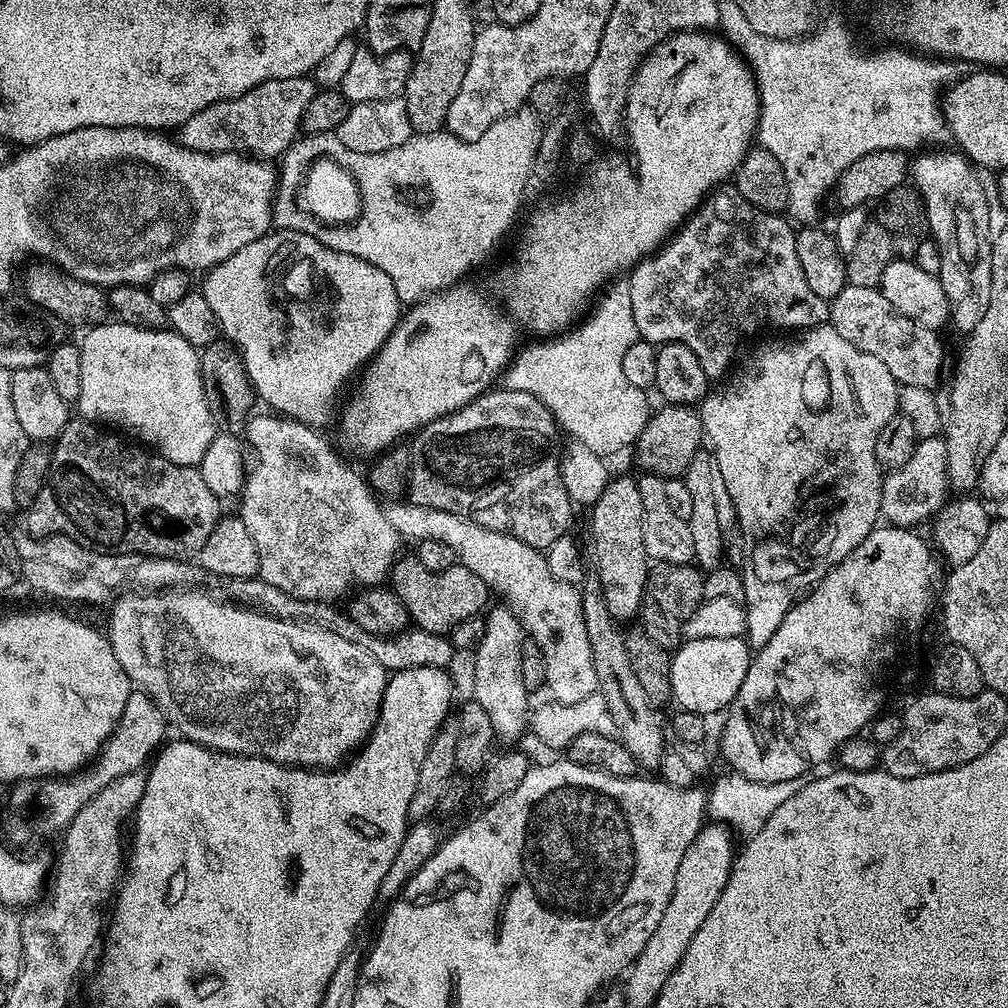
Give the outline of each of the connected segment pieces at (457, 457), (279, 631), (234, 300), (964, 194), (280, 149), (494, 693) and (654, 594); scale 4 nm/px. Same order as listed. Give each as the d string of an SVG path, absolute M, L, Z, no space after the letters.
M503 386L493 387L482 393L481 396L475 396L471 402L459 408L457 412L447 412L442 418L424 425L419 432L411 437L407 499L418 506L430 506L434 510L446 510L450 514L464 516L467 520L473 520L478 526L486 526L495 532L504 532L508 536L518 538L529 544L531 548L547 550L559 536L563 536L569 531L568 523L571 522L572 511L574 511L572 500L568 496L568 491L564 489L564 483L560 477L558 452L552 449L552 435L555 432L558 432L558 425L552 419L552 411L536 395L526 394L522 390L510 390Z
M165 590L163 592L145 592L143 594L124 594L111 605L106 635L114 652L114 658L122 666L128 679L139 691L145 692L156 705L164 711L164 719L177 728L185 740L193 740L204 748L214 752L233 752L236 756L258 756L262 760L273 760L289 768L315 768L327 770L347 761L372 735L376 719L380 717L380 702L384 697L384 688L388 685L389 673L362 646L338 638L338 634L329 634L326 630L309 630L306 626L294 626L292 622L282 622L266 614L246 608L227 598L219 600L216 596L207 596L204 592L184 592L188 590Z
M295 228L269 230L262 238L250 242L250 246L242 246L242 250L238 250L238 254L234 254L230 258L226 258L226 262L215 264L205 276L208 277L204 280L202 291L206 302L210 302L210 310L214 310L223 339L238 349L255 395L261 401L264 399L272 407L269 409L273 413L290 420L296 420L300 424L309 425L317 430L323 429L323 424L331 422L332 411L336 408L336 399L339 398L340 391L347 386L348 379L352 375L355 377L375 356L386 342L388 335L396 329L396 323L402 315L402 305L394 290L394 282L390 282L390 278L386 278L386 274L382 274L382 270L378 270L378 266L370 266L370 262L366 262L362 258L354 258L352 254L342 254L338 250L330 250L325 244L318 242L318 238L305 232L297 232Z
M928 150L925 156L920 156L911 161L910 164L910 180L914 185L920 197L924 199L924 212L928 216L928 232L936 239L936 248L940 251L940 268L938 267L938 275L942 282L942 290L948 299L948 307L950 309L950 320L961 334L967 334L974 330L974 326L978 326L978 322L982 322L982 314L986 314L986 306L990 306L990 274L992 273L992 241L993 237L988 236L988 196L984 193L984 184L976 177L977 169L974 167L971 160L959 151L951 150L952 152L936 152L940 150Z
M307 75L262 82L262 86L254 86L254 90L246 90L238 98L214 102L206 110L198 110L194 118L180 125L178 143L195 152L247 154L271 161L272 156L282 155L291 146L296 132L301 131L300 119L317 91L317 85Z
M489 607L488 617L483 617L480 638L474 648L476 657L472 660L470 696L478 702L483 719L493 729L496 727L500 732L512 732L523 718L525 721L526 709L529 707L528 692L524 689L522 678L522 645L520 646L520 639L523 641L526 633L521 628L515 611L511 607L503 607Z
M656 562L649 567L648 581L644 587L644 600L640 603L638 616L639 619L644 619L643 631L647 632L652 641L669 650L675 649L681 643L684 623L688 621L690 614L694 614L696 607L703 604L706 599L704 578L705 573L692 564L661 564Z

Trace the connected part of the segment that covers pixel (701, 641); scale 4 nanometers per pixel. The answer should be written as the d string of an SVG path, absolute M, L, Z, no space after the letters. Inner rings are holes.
M741 637L734 638L698 638L685 639L671 653L668 665L668 691L671 703L676 703L677 709L686 712L697 712L699 716L711 717L711 712L723 713L731 705L733 698L742 686L742 678L746 678L746 670L750 663L750 648Z

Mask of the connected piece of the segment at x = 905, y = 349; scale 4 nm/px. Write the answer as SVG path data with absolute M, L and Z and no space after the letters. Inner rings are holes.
M853 284L845 286L830 302L830 323L838 330L838 334L842 334L842 338L846 338L846 342L858 346L866 354L874 354L874 358L878 358L878 362L882 362L882 366L890 370L897 385L931 390L936 388L935 384L940 380L940 371L944 368L944 348L936 337L939 335L933 329L923 328L918 321L906 318L893 310L879 287L867 288Z

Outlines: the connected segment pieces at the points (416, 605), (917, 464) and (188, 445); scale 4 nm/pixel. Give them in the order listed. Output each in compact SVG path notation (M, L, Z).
M415 555L397 559L390 573L390 587L396 597L406 606L409 621L415 627L427 632L451 633L463 620L471 620L480 607L485 607L484 599L490 596L490 590L468 568L453 566L444 572L431 572L416 560Z
M939 435L929 436L921 439L917 443L914 454L910 454L910 458L906 458L906 462L902 462L902 466L891 469L883 477L880 485L880 516L883 517L889 525L898 528L912 528L920 526L925 522L931 521L936 513L944 507L946 499L950 494L950 485L948 483L948 467L946 466L946 446L943 439Z
M105 322L96 325L94 328L87 329L83 333L84 340L79 341L80 353L82 354L82 390L78 390L78 398L75 407L80 408L79 415L89 422L95 422L100 426L108 426L104 424L113 424L116 428L125 428L128 432L133 432L137 436L137 441L143 442L149 449L155 450L159 455L165 456L170 462L181 464L182 466L199 465L200 459L206 454L206 450L210 450L210 442L214 435L212 429L212 412L208 409L208 400L204 397L205 381L201 379L200 373L200 355L201 353L192 345L185 342L181 336L176 335L171 330L161 330L159 332L151 332L150 330L142 330L134 326L126 326L119 322Z

